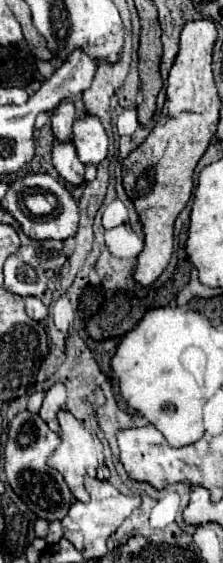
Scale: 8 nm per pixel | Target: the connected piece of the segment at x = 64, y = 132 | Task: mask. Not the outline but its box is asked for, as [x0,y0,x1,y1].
[50,101,76,143]

